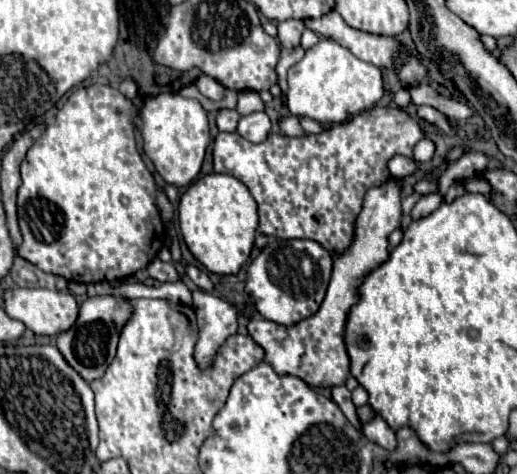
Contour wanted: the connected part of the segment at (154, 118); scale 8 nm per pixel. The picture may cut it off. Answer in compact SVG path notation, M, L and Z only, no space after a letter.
M158 94L146 100L142 118L144 118L142 128L144 152L152 160L156 172L168 184L188 186L198 176L206 146L210 144L206 110L200 106L198 100L184 98L180 94Z

